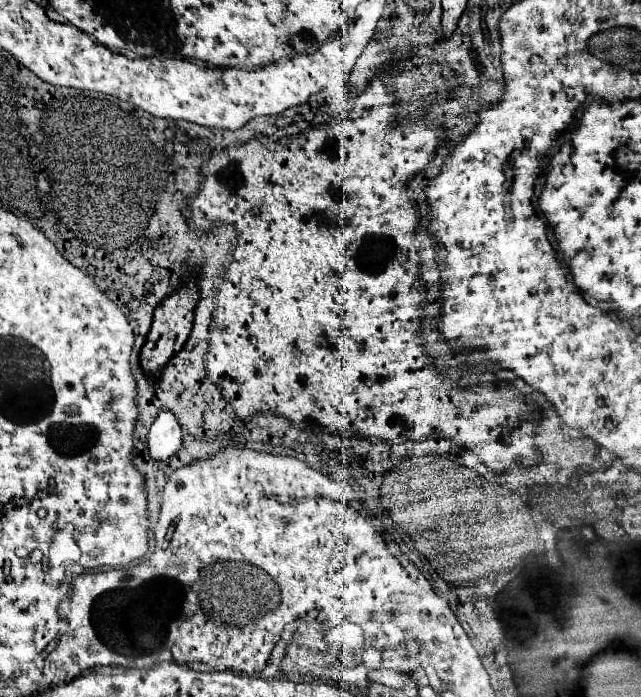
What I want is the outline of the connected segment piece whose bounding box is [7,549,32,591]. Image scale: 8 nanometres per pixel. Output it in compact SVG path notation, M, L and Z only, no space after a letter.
M15 550L8 553L8 560L11 563L10 578L12 587L20 587L22 591L22 583L26 583L26 563L31 562L30 557L20 558L16 555Z

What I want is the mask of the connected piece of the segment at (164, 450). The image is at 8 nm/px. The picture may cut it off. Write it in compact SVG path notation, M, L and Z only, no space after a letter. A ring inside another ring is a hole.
M168 409L158 411L158 415L150 427L150 435L148 435L150 457L168 459L168 457L176 455L180 447L182 447L182 431L180 431L178 419Z

